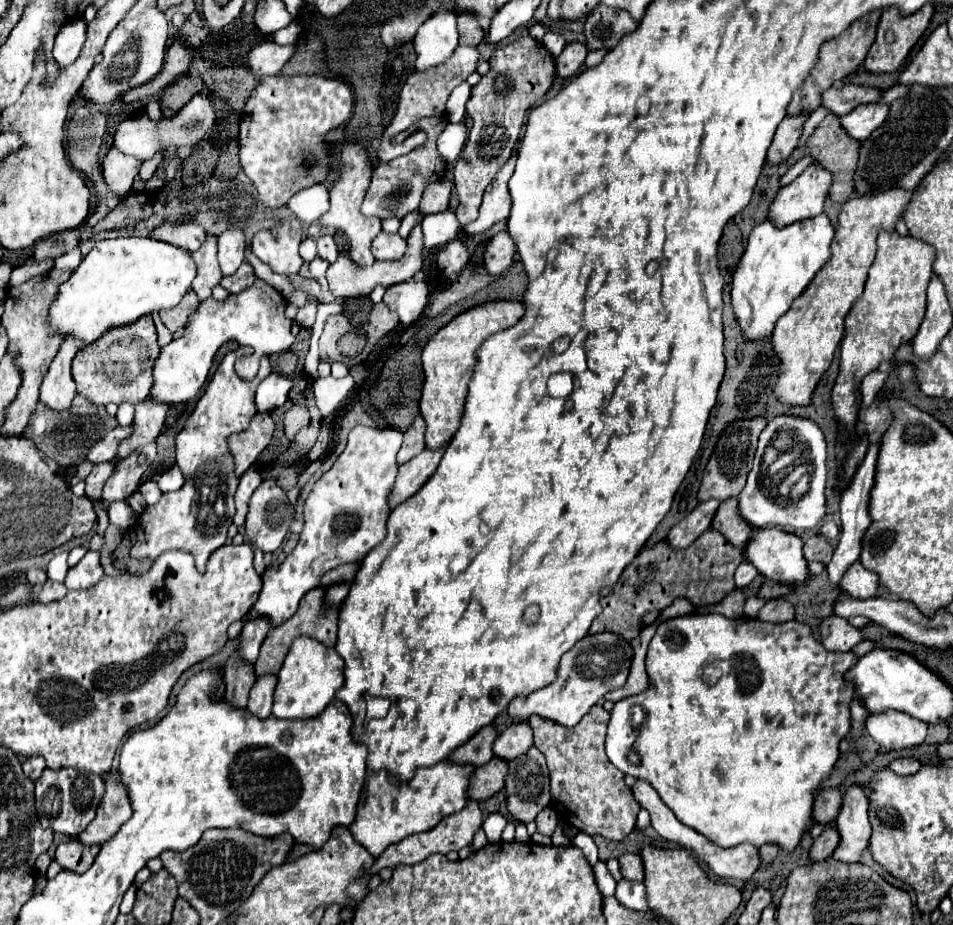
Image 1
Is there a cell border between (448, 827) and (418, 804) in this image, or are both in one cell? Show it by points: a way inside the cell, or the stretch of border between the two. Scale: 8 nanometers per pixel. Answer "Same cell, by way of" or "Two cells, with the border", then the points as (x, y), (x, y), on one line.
Two cells, with the border (401, 841), (413, 834), (432, 830), (443, 818), (456, 814), (465, 808), (465, 804), (469, 800)

